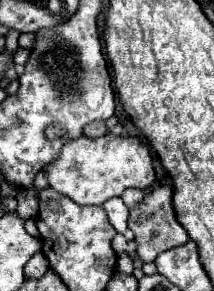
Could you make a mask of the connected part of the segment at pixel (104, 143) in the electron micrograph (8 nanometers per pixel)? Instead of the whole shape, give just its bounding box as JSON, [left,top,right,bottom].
[42,134,154,204]

